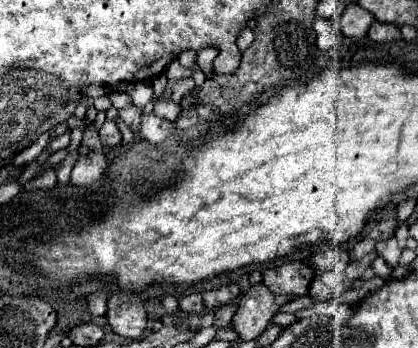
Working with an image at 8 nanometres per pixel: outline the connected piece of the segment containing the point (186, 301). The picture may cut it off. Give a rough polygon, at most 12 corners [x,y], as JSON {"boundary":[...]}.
{"boundary":[[201,294],[183,296],[179,308],[185,314],[205,314]]}

